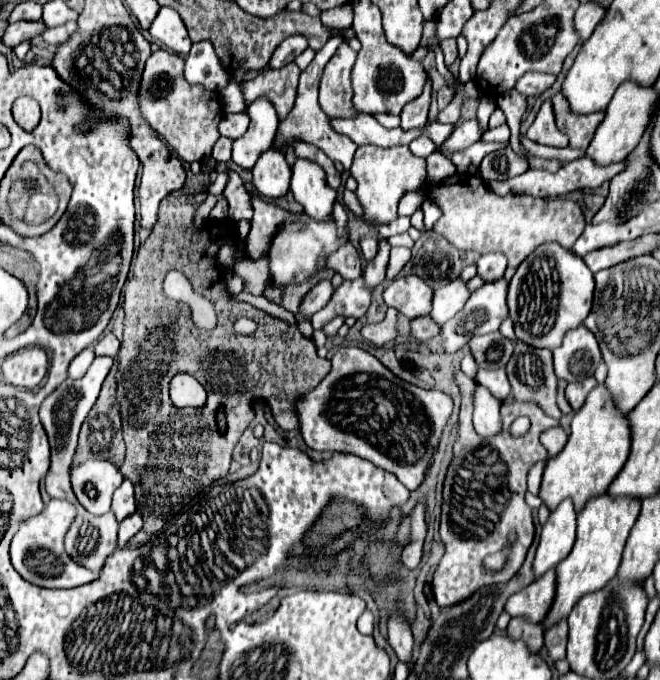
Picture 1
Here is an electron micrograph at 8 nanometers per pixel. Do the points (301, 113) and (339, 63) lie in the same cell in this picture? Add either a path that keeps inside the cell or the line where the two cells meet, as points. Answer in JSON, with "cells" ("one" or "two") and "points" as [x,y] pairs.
{"cells":"two","points":[[329,118],[327,113],[320,108],[318,99],[319,85],[326,64],[336,53],[338,46],[346,41]]}

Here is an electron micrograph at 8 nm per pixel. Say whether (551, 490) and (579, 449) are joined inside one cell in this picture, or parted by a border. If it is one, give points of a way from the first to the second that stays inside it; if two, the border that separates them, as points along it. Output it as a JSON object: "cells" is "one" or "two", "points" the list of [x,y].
{"cells":"one","points":[[561,468]]}

